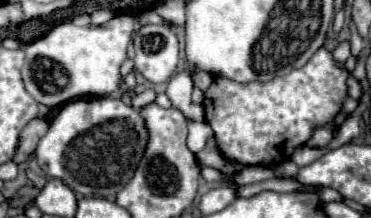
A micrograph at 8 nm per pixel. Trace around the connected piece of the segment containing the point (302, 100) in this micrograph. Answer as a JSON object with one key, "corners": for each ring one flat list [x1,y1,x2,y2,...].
{"corners":[[319,47,301,69,267,83,251,81,243,85,221,75,213,77,213,83,203,93,203,109,219,153,227,161,245,167,267,167,289,161,293,151,307,143,315,129,333,123,347,99,347,77,349,71,341,67,325,47]]}

